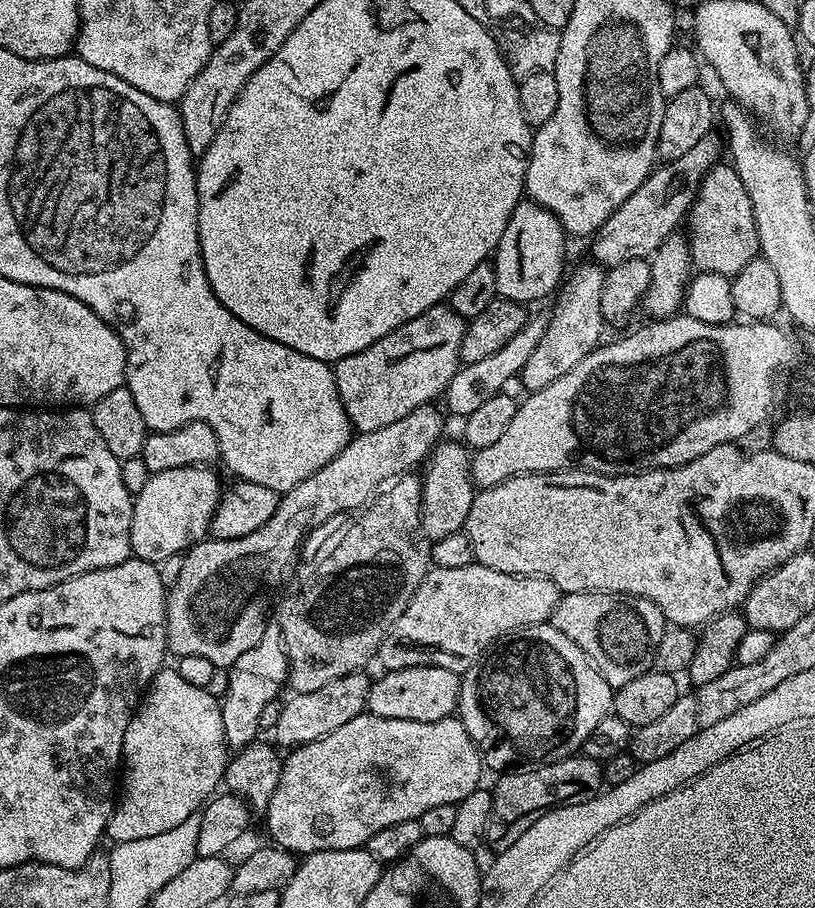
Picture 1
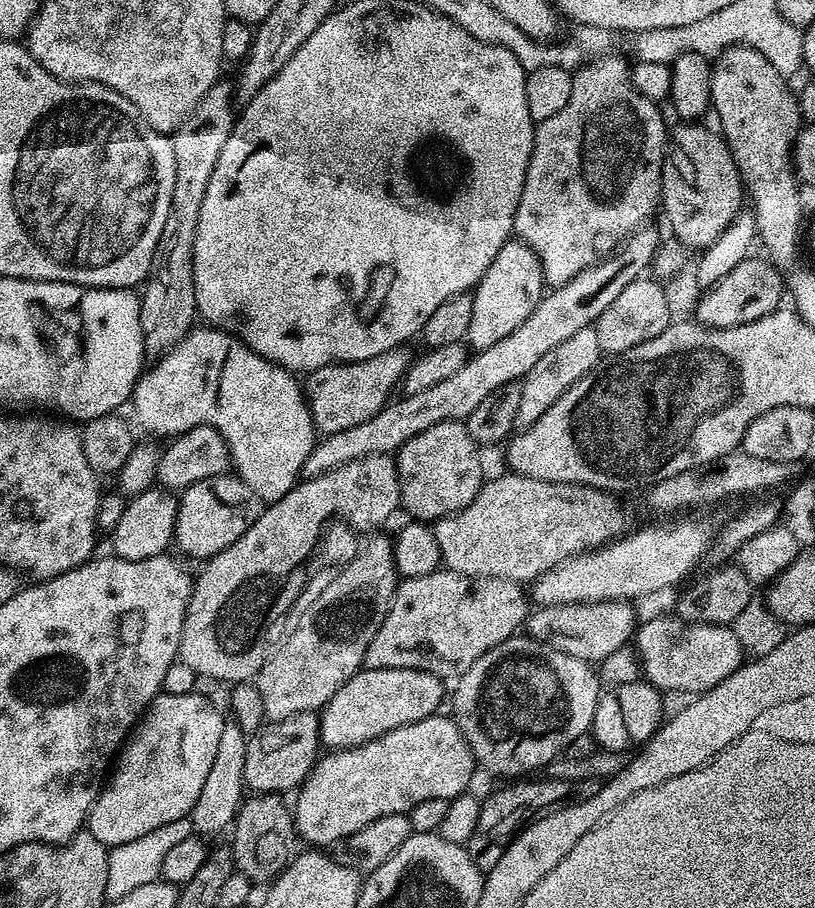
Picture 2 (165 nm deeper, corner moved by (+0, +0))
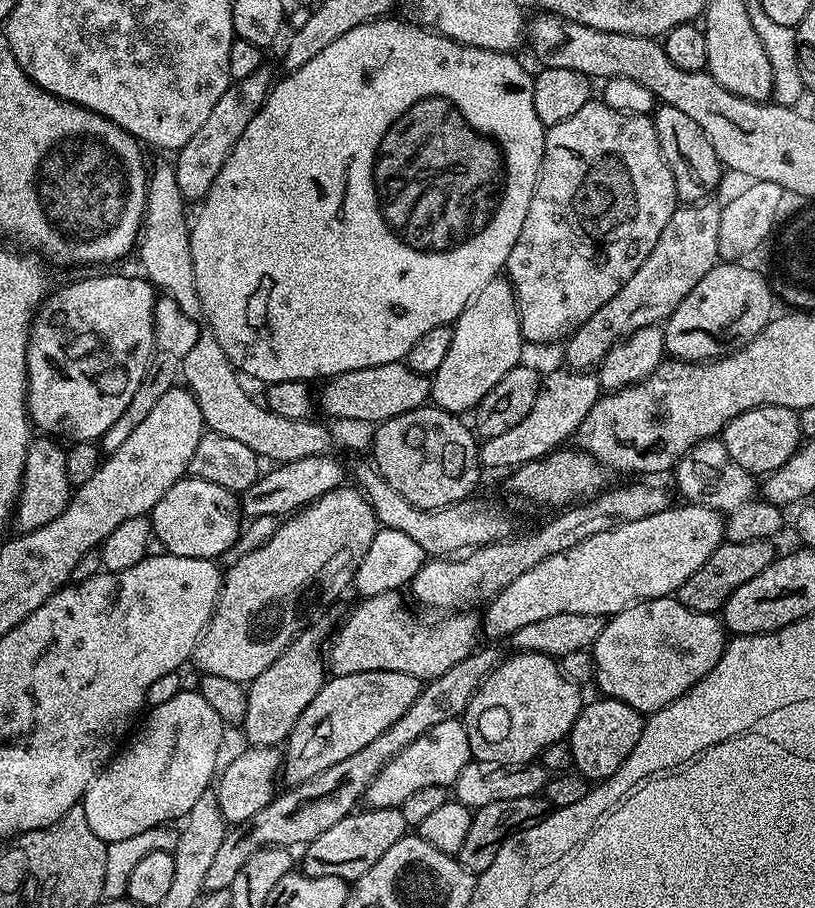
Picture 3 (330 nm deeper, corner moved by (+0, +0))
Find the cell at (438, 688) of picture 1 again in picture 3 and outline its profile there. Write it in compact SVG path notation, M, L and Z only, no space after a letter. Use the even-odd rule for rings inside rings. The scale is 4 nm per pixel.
M395 674L337 676L334 682L325 682L312 707L298 718L295 732L287 738L282 756L283 783L288 786L301 784L322 774L322 770L330 770L330 766L342 762L342 758L358 754L362 746L374 742L378 734L390 730L390 726L410 710L419 692L416 679Z

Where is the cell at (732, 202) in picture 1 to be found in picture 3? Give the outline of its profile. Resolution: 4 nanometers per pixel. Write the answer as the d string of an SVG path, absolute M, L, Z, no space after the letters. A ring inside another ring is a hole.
M660 104L655 109L654 123L664 160L674 174L677 197L684 202L707 201L711 197L708 195L720 184L722 165L718 154L714 154L714 146L710 146L710 138L702 134L702 126L669 104Z

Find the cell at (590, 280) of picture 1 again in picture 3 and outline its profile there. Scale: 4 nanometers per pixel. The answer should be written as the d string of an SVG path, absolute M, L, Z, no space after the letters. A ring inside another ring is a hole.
M561 367L557 372L541 379L538 398L534 398L534 407L530 409L530 414L526 414L526 418L522 418L522 422L518 422L518 426L514 426L514 430L506 430L506 434L494 434L479 445L480 463L485 469L515 470L521 464L549 456L575 437L586 414L590 414L599 400L602 389L597 375L591 371Z

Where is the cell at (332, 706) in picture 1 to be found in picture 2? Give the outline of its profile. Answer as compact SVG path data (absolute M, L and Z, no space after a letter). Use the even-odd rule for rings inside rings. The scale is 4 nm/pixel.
M299 712L285 720L265 723L260 731L248 736L244 787L256 794L291 793L299 789L306 777L312 773L312 767L316 765L321 752L320 717L316 712Z

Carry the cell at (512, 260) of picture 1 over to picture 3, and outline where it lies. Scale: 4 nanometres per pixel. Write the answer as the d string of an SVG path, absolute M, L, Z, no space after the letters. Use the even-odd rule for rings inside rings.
M507 278L486 282L482 290L464 309L451 325L452 341L442 366L433 372L431 403L437 408L453 414L471 413L502 382L502 378L517 364L526 349L522 334L518 302Z

